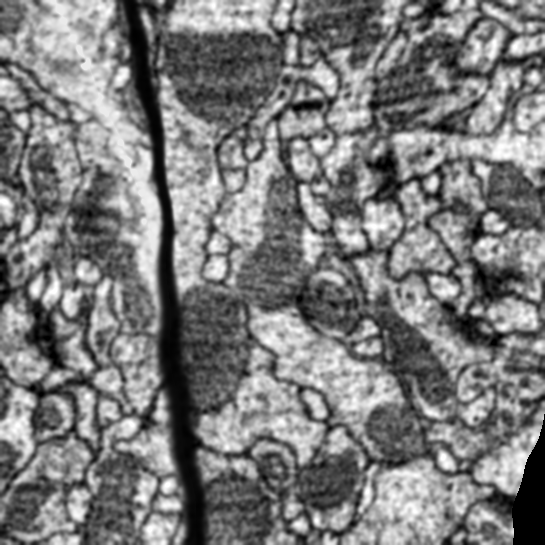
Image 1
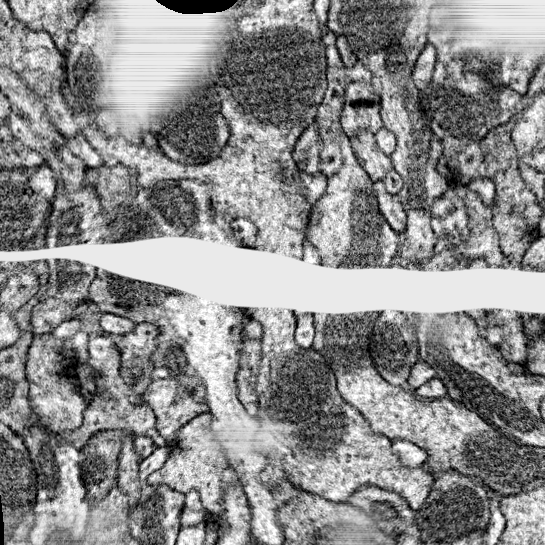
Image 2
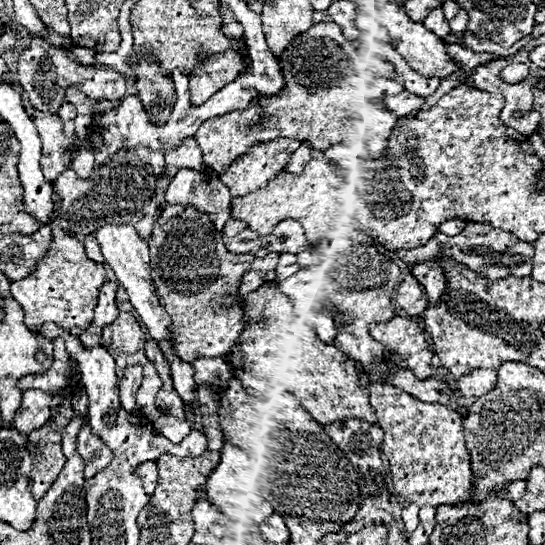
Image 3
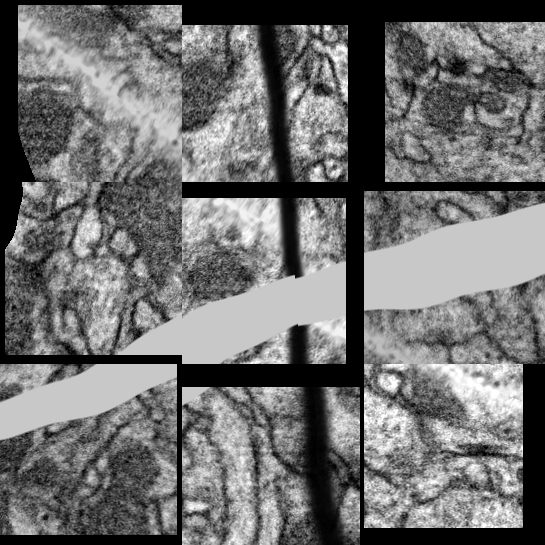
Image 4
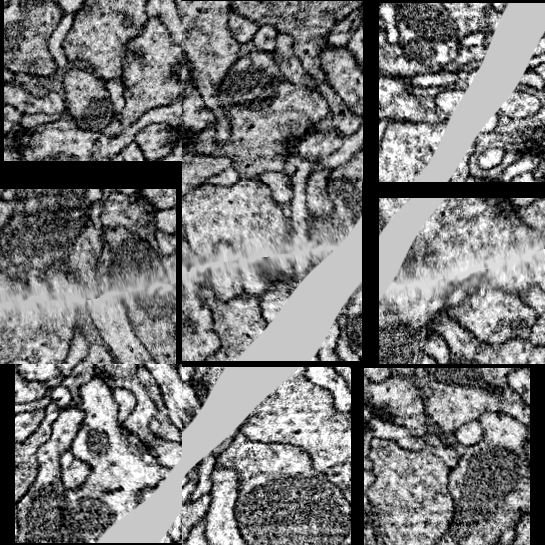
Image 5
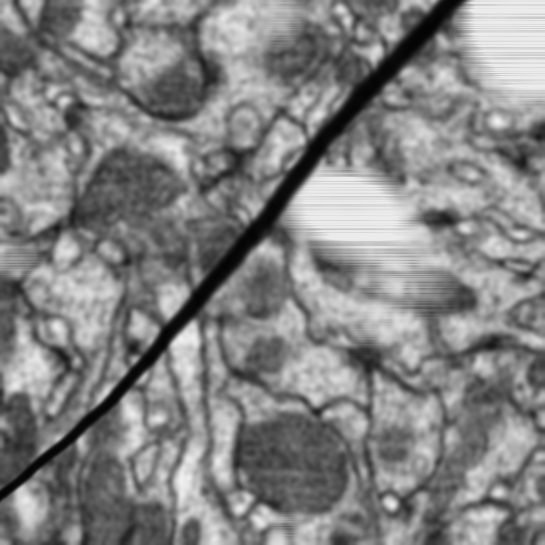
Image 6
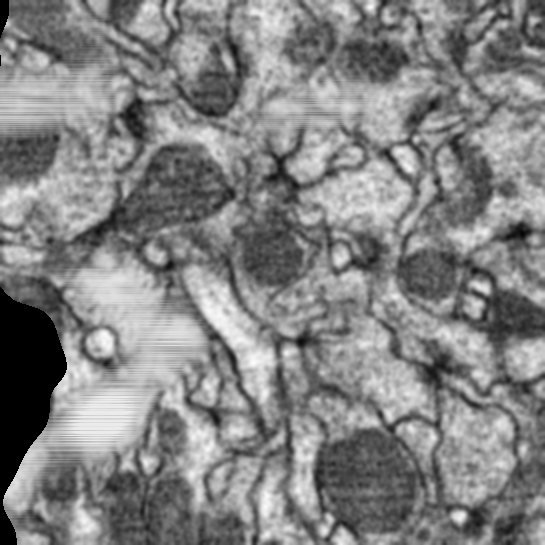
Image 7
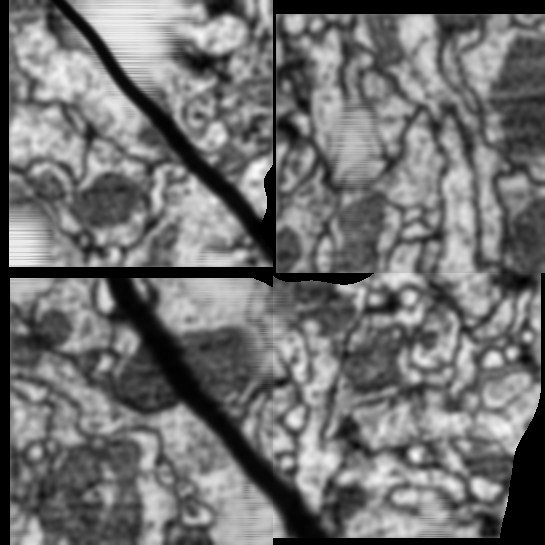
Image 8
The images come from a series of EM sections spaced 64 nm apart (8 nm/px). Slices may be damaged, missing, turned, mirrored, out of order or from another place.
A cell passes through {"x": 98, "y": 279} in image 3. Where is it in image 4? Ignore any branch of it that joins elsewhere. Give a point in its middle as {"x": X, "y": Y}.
{"x": 100, "y": 289}

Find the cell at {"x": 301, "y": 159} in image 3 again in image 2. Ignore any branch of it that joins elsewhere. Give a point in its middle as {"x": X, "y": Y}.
{"x": 311, "y": 186}

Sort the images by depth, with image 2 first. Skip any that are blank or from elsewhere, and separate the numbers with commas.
2, 1, 8, 4, 6, 7, 5, 3

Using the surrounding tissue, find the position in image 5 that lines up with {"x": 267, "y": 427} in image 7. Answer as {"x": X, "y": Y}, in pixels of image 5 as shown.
{"x": 193, "y": 478}

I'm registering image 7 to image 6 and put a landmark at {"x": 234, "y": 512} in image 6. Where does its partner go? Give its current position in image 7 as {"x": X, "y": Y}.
{"x": 318, "y": 534}

